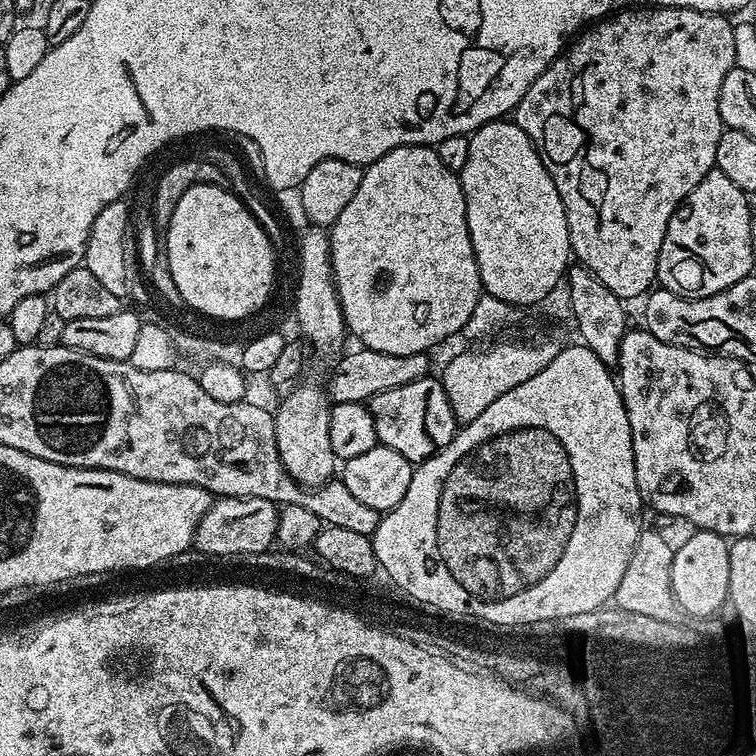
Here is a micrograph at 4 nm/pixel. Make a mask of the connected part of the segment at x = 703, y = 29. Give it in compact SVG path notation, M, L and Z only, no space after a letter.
M653 7L652 12L632 11L617 11L605 19L595 21L587 30L581 31L552 61L552 65L533 82L530 90L526 90L526 94L517 102L514 109L514 123L530 138L562 198L571 255L575 259L577 256L580 259L577 261L594 279L623 302L629 302L635 296L643 297L657 283L656 263L670 218L688 199L694 186L698 186L698 182L702 182L702 178L706 178L706 174L715 169L718 142L726 130L718 114L718 90L722 90L722 78L726 78L726 74L736 62L732 41L733 25L727 24L724 21L727 19L723 15L685 8Z

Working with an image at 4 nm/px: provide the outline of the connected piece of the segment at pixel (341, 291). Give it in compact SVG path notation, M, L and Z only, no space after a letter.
M414 144L390 150L382 158L364 168L362 182L358 182L358 190L354 198L346 205L346 210L338 214L338 218L330 225L330 261L332 263L332 282L336 288L336 296L340 300L340 312L344 315L344 324L360 339L359 343L370 350L378 350L382 354L418 354L427 353L428 348L448 340L452 335L463 333L470 314L474 314L474 306L478 306L478 298L482 294L482 285L478 266L474 258L474 246L470 242L470 230L466 222L466 198L460 185L457 173L446 170L442 166L442 158L438 158L435 147Z

